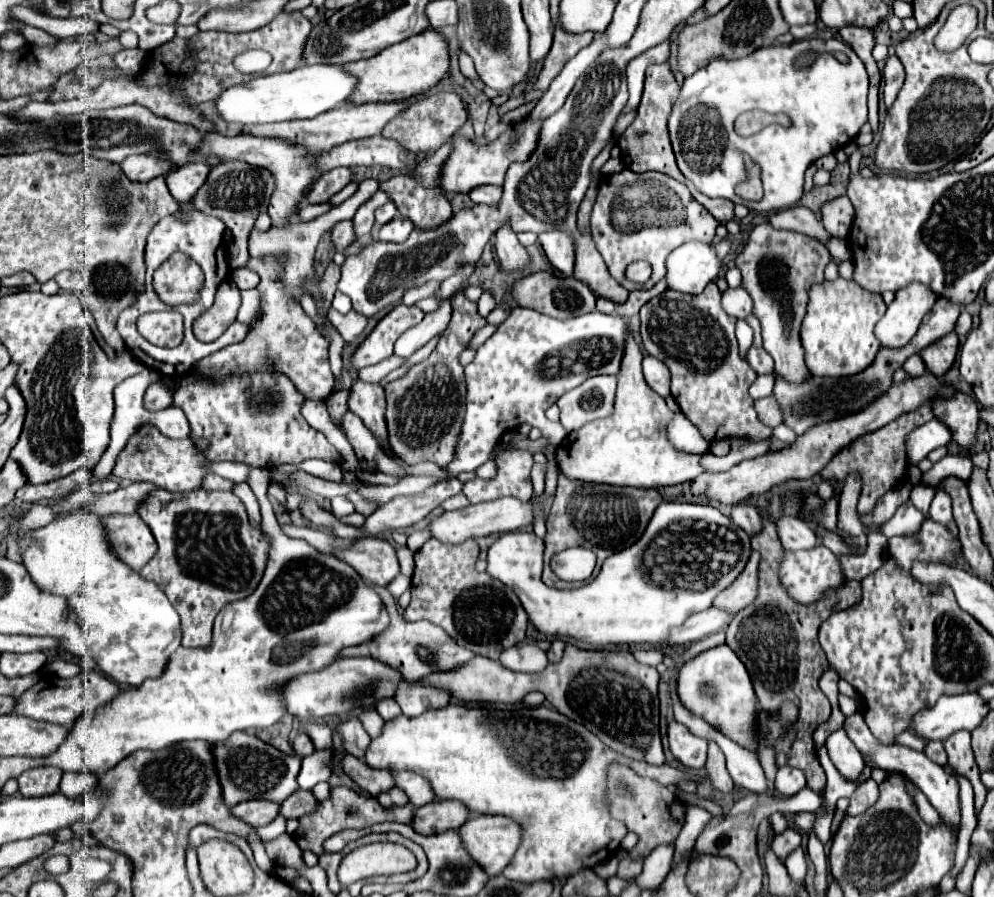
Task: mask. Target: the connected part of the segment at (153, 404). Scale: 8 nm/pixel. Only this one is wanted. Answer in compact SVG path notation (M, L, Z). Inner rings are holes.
M156 381L154 385L150 385L144 393L144 407L148 411L160 411L164 407L172 405L172 393L170 389L164 385L164 381Z

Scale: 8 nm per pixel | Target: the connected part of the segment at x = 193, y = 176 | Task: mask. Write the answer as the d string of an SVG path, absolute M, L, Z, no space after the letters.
M194 161L178 167L176 171L170 171L166 175L166 185L170 195L180 203L190 201L190 197L194 197L198 187L202 187L202 181L206 181L208 169L210 167L204 161Z

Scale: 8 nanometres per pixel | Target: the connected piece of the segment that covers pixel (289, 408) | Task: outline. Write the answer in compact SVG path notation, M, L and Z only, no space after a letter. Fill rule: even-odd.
M258 371L254 375L246 375L240 379L228 379L220 385L202 381L200 377L192 377L186 375L182 377L180 389L174 393L174 405L180 407L190 423L190 439L194 443L194 447L198 449L200 455L206 457L206 461L240 461L248 467L274 467L280 463L302 463L304 459L324 459L330 463L344 463L342 455L328 443L328 439L312 429L310 425L306 425L306 421L302 421L300 415L300 405L306 397L302 397L302 393L298 393L294 389L294 383L288 377L282 377L280 373L268 373L268 371ZM196 439L206 439L208 447L200 449L196 445Z

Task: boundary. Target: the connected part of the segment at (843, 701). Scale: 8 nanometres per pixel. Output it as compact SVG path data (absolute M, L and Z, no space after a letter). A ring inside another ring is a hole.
M838 695L838 701L840 701L840 711L844 715L854 715L858 711L858 703L856 699L852 697L846 697L846 695Z

